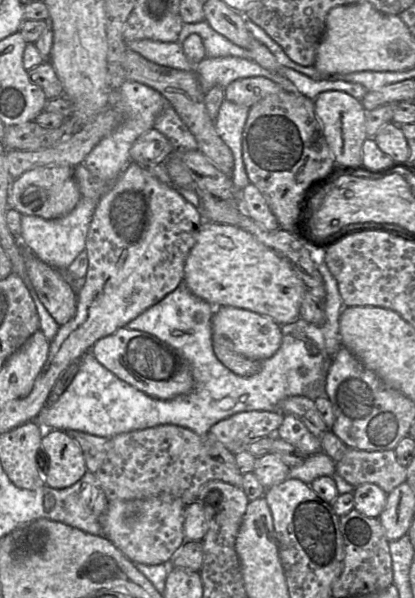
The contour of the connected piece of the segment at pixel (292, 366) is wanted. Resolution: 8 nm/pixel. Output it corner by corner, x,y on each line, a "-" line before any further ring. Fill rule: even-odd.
182,283
125,326
152,334
179,352
191,367
194,385
189,393
169,400
153,398
118,378
88,351
81,357
78,372
69,386
54,403
45,405
35,421
41,429
76,430
106,438
163,424
185,427
198,435
206,435
213,425
234,414
254,410
278,411
279,403
289,396
305,396
309,387
320,386
321,382
325,389
332,358
326,351
320,326
301,317
294,323
281,325
283,339
278,351
262,361
257,374
242,377
228,369
214,353
214,309
-
296,329
301,329
306,338
315,343
319,350
316,355
310,354
304,340
292,336

